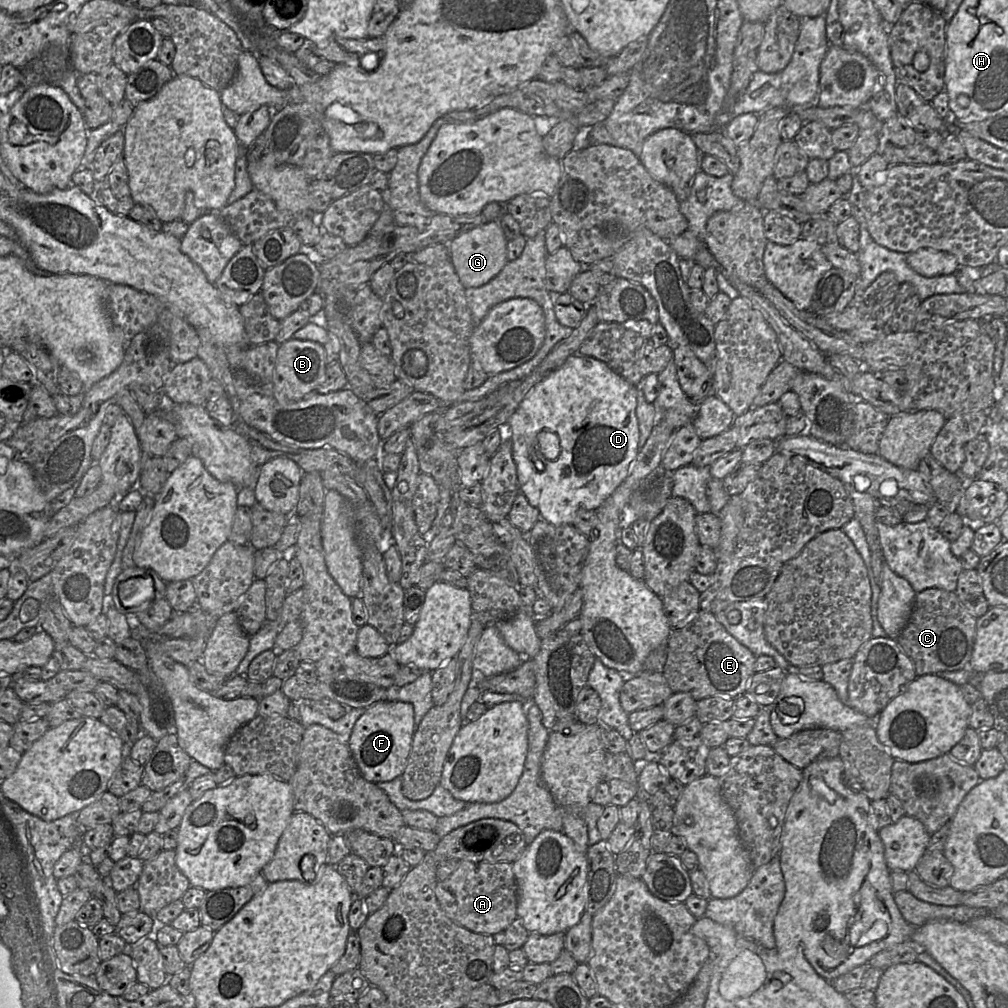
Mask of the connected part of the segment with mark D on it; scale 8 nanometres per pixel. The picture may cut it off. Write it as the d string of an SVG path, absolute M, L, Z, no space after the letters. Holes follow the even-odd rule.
M573 354L567 357L565 362L557 369L547 374L539 383L533 386L525 395L516 411L508 419L508 422L504 425L504 432L510 435L510 441L512 445L512 458L514 460L517 472L517 480L519 484L520 493L522 493L529 504L538 509L541 519L549 522L555 526L572 525L578 510L595 510L598 508L624 481L627 477L630 469L636 460L639 452L639 428L638 420L636 417L637 406L637 387L629 383L620 375L611 370L604 362L597 360L593 357L584 356L580 354ZM549 431L555 433L559 438L560 452L555 460L546 459L539 453L539 458L544 460L544 470L537 472L534 464L530 460L530 454L533 454L532 443L539 432Z

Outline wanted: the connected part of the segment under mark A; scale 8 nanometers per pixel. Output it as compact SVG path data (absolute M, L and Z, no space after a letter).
M458 860L457 869L443 881L438 881L435 894L441 909L456 924L483 935L493 936L505 931L517 918L517 884L510 862L471 862Z

